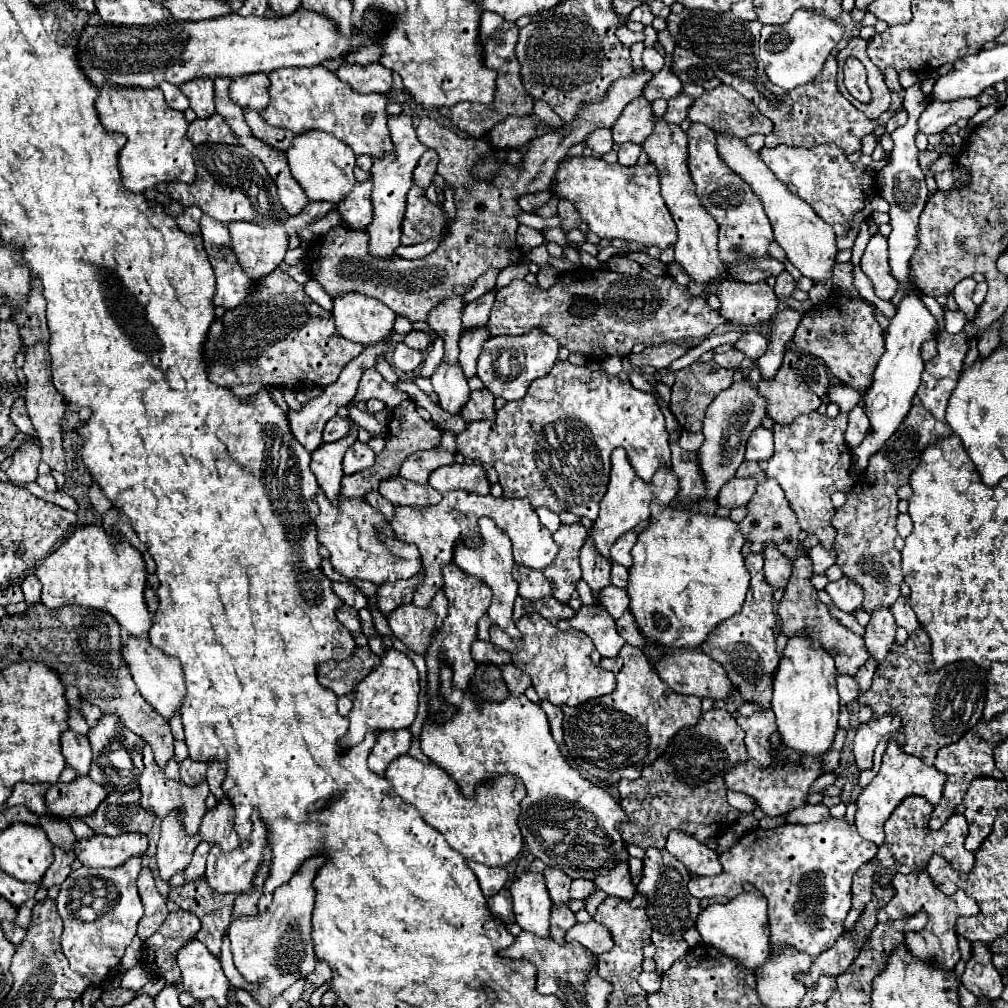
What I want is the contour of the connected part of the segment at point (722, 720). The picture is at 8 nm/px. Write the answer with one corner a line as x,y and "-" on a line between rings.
722,708
704,712
696,726
674,734
668,750
646,766
638,780
618,782
618,804
632,818
626,824
618,824
624,842
644,850
650,846
664,848
670,830
682,830
698,842
706,842
732,828
740,812
726,802
724,774
742,760
746,760
744,730
736,724
736,718

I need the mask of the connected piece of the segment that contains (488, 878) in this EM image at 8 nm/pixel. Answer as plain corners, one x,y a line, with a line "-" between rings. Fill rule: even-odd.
468,862
468,866
476,872
476,878
480,882
480,888
482,888
482,894
486,898
490,898
492,894
500,892
508,880
508,874
504,868
488,868
488,866
482,866
482,864
476,864
476,862

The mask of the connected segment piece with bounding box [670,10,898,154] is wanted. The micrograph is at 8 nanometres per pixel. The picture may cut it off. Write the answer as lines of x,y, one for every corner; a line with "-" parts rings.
694,10
694,30
670,30
670,34
678,40
680,48
692,50
700,58
704,58
716,78
720,78
724,84
738,90
744,98
748,98
756,108
772,120
774,130
766,136
766,148
774,148
778,144
794,146
794,148
812,148
818,144
836,144
846,154
852,154
862,148
860,140
866,134
872,134
878,126
884,126
892,114
898,110
888,110
878,120
868,120
862,112
858,112
836,88
836,70
838,62
834,56
828,56
822,74
818,74
818,80
798,86
794,90
782,90
780,86
774,86
766,72
762,62
758,62
758,42
760,42
760,30
762,22
746,22
738,20
732,12
714,14
710,10

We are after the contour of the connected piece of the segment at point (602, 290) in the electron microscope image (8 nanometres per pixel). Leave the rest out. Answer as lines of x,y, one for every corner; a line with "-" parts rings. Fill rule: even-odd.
576,268
572,272
564,272
556,278
556,284
548,290
538,286
530,286
526,280
514,280
506,288
500,288
496,294
494,308
490,312
488,328
490,336
522,336
532,328
540,328
558,340
560,346
566,346
570,352
580,352
590,360
604,360
608,356
628,356
634,344
656,346
664,342
678,342
688,338
706,338
720,324
726,324
716,310
706,306
704,298
692,296
686,286
678,284
670,274
654,276
648,270
640,270
636,276
618,274
604,268

